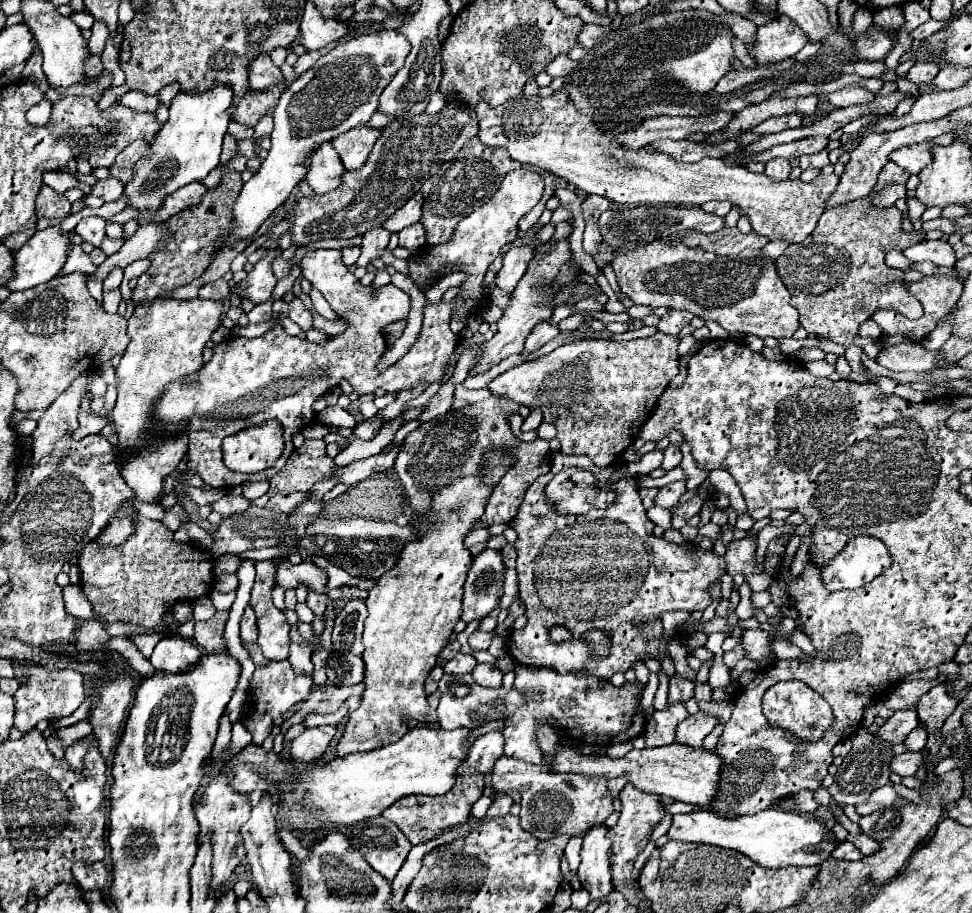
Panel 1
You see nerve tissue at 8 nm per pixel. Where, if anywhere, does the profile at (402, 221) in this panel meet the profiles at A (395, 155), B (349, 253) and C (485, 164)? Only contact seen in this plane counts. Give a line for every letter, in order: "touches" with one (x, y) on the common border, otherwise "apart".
A: touches (400, 206)
B: apart
C: touches (422, 206)

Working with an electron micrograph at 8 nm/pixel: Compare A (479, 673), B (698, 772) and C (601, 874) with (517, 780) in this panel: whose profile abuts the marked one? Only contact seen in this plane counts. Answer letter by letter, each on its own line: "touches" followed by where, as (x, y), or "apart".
A: apart
B: touches (577, 772)
C: touches (593, 827)

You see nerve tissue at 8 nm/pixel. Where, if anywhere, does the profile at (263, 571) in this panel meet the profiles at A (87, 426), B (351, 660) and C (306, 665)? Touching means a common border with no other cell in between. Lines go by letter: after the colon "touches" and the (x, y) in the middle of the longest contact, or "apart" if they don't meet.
A: apart
B: apart
C: touches (289, 650)

